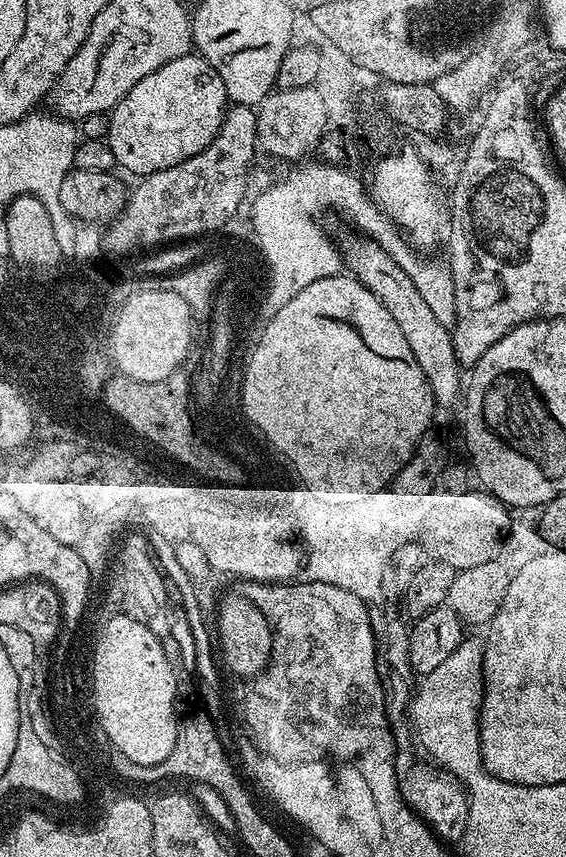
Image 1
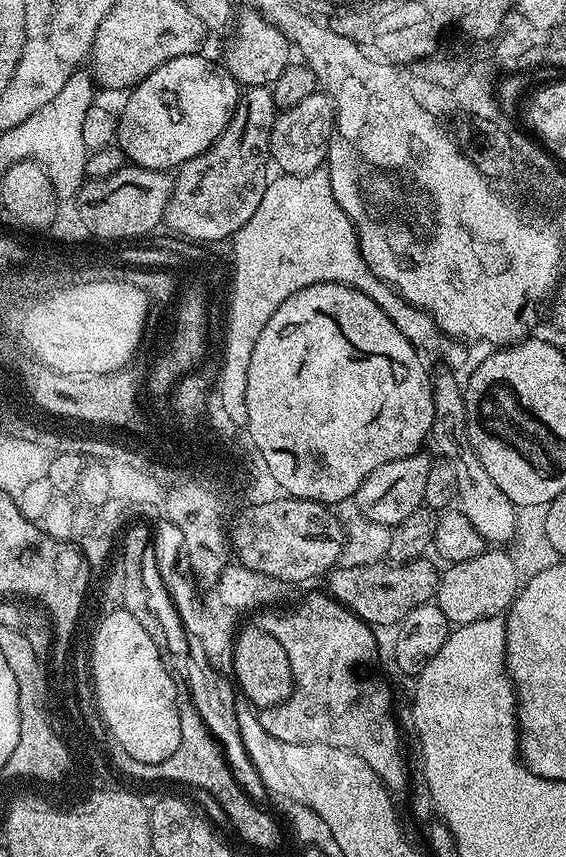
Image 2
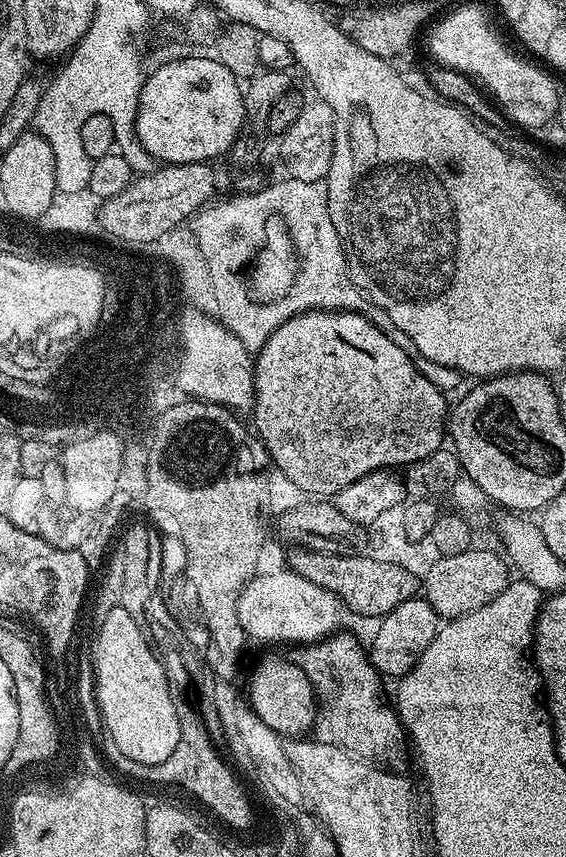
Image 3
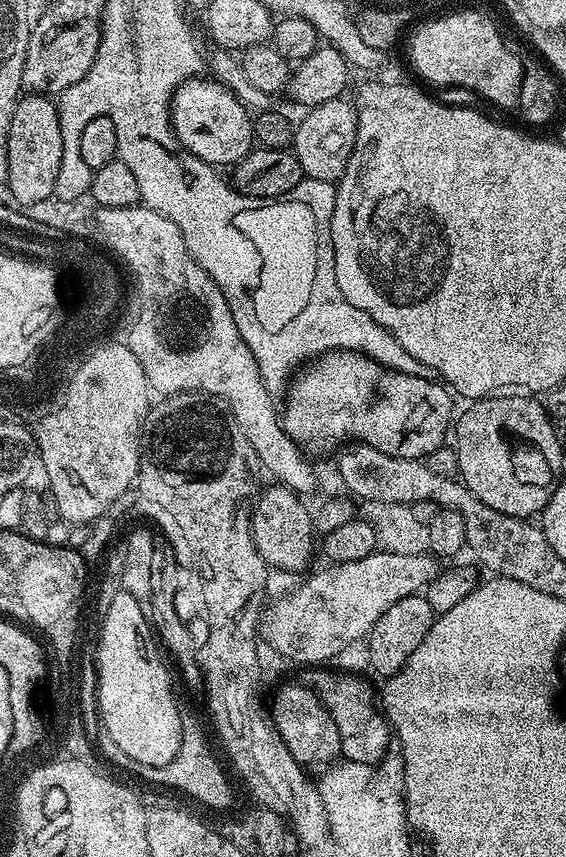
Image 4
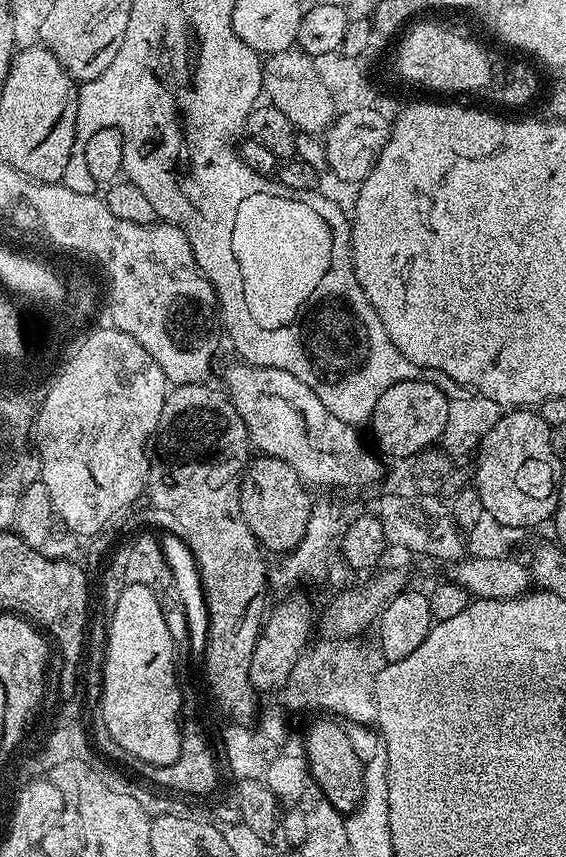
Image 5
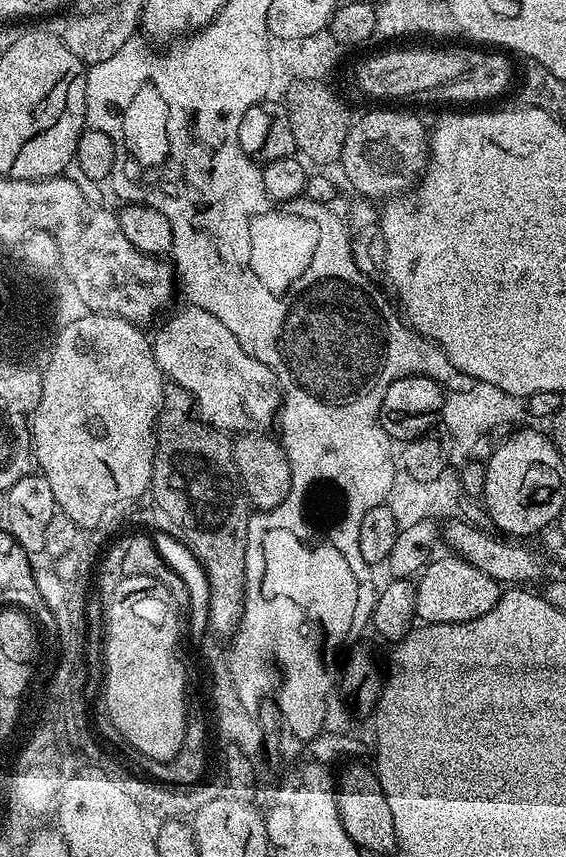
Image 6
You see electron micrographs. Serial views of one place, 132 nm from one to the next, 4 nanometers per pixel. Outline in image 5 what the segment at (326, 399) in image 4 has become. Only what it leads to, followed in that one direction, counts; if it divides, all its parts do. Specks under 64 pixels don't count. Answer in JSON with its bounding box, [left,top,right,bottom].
[370,380,448,454]

